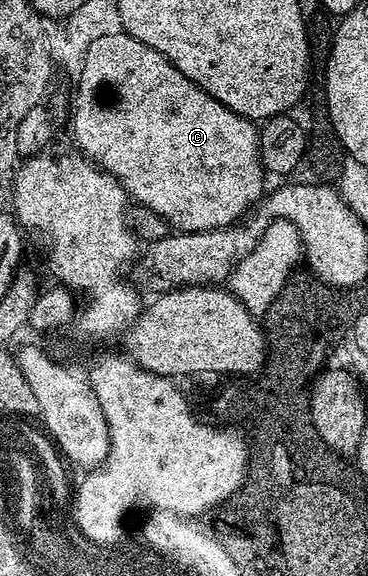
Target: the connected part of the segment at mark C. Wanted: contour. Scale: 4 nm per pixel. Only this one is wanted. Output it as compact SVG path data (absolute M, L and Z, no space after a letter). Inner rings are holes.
M125 32L101 36L88 48L76 79L74 142L78 146L75 147L100 169L108 171L125 190L134 186L218 186L220 200L216 212L218 220L224 223L218 224L218 230L239 221L263 197L259 127L208 96L156 48L140 44L140 40Z

